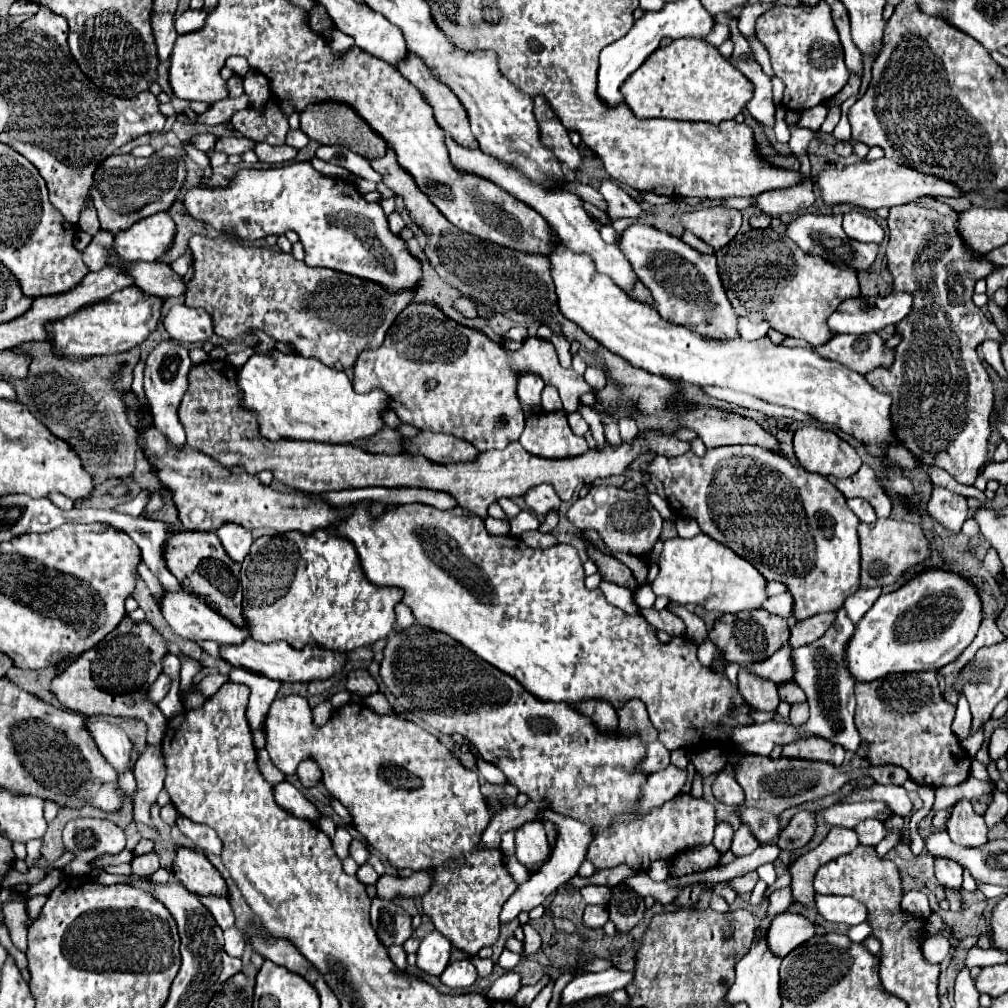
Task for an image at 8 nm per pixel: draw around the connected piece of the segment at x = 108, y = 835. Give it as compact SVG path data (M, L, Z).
M79 817L69 821L63 831L65 849L75 853L75 861L65 867L67 875L83 877L89 873L89 861L101 855L117 855L125 849L125 833L107 819Z

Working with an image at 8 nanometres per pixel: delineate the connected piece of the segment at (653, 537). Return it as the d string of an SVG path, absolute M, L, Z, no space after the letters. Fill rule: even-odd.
M593 487L583 499L577 499L573 507L569 509L567 517L573 525L579 529L595 529L603 537L605 545L613 551L625 551L631 555L645 555L657 541L657 535L661 533L661 515L659 511L649 503L649 493L643 487L637 487L635 491L625 491L617 487Z

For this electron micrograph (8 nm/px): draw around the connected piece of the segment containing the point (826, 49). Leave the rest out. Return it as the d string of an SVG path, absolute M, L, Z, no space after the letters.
M825 1L815 7L775 7L767 11L757 19L755 37L769 51L773 71L785 83L785 109L811 109L835 97L847 85L849 69L843 61L843 47Z

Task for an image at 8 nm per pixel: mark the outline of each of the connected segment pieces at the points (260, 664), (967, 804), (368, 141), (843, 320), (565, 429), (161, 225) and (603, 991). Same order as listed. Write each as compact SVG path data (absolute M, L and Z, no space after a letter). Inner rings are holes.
M247 637L239 645L219 645L219 655L223 661L227 661L233 667L243 667L247 671L267 675L277 681L285 683L295 683L295 681L315 681L315 679L329 679L333 673L341 671L345 665L345 655L337 655L331 651L323 651L319 647L305 647L301 651L291 649L285 641L275 641L275 643L261 643L255 641L253 637Z
M961 799L953 805L953 815L947 823L947 833L953 843L961 843L965 847L981 847L989 841L987 825L981 815L973 813L971 801Z
M317 103L307 107L307 111L303 111L301 115L301 131L317 141L319 145L343 145L359 155L363 155L365 159L377 159L385 155L385 143L383 139L379 139L379 135L375 135L375 131L371 131L371 127L367 127L367 123L363 123L363 119L359 119L359 115L355 115L355 111L351 111L347 105L339 105L339 103Z
M891 291L881 299L847 299L829 317L829 327L833 333L873 333L903 321L911 307L913 295L907 291Z
M563 409L527 417L525 431L519 443L531 455L547 457L547 459L575 457L589 449L587 441L571 431L567 423L567 413Z
M169 213L141 219L115 237L115 253L131 261L157 261L173 243L175 221Z
M615 967L605 969L601 973L587 973L577 975L565 989L563 989L563 1005L581 1001L581 997L589 999L595 995L607 995L615 989L623 989L633 979L633 973L619 971Z

